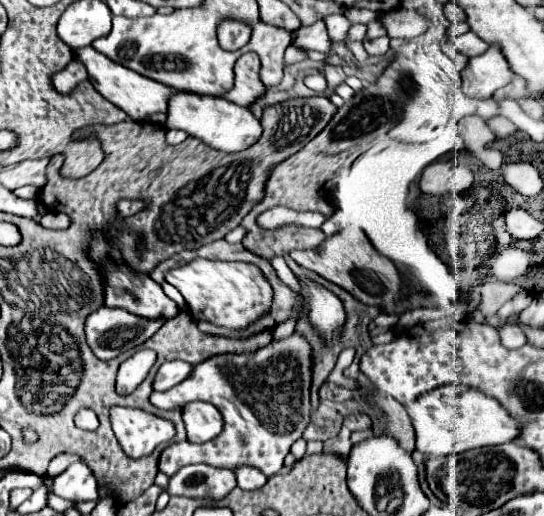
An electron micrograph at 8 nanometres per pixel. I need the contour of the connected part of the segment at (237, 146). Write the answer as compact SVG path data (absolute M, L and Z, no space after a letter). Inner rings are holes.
M179 91L169 97L169 111L167 111L165 127L171 129L167 131L169 145L177 145L185 141L185 133L189 133L191 137L201 139L209 147L215 147L225 153L243 151L261 137L261 125L247 107L235 105L233 101L227 101L223 97L197 95L191 91ZM175 129L181 129L181 131L175 131Z

